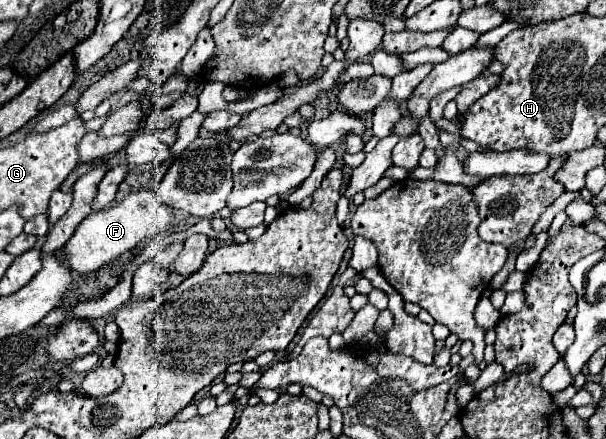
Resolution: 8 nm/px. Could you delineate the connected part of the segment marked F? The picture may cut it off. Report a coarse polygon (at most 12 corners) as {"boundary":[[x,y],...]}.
{"boundary":[[149,190],[89,214],[55,256],[81,276],[165,232]]}

